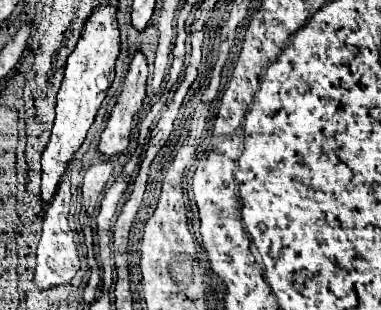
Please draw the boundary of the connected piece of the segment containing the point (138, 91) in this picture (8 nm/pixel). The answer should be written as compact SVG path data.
M136 52L136 56L132 58L132 64L128 68L128 74L122 82L118 102L112 108L110 120L100 136L100 144L98 144L100 156L114 156L114 154L120 154L126 150L126 146L130 142L132 120L144 102L146 78L148 78L146 58L142 52Z

